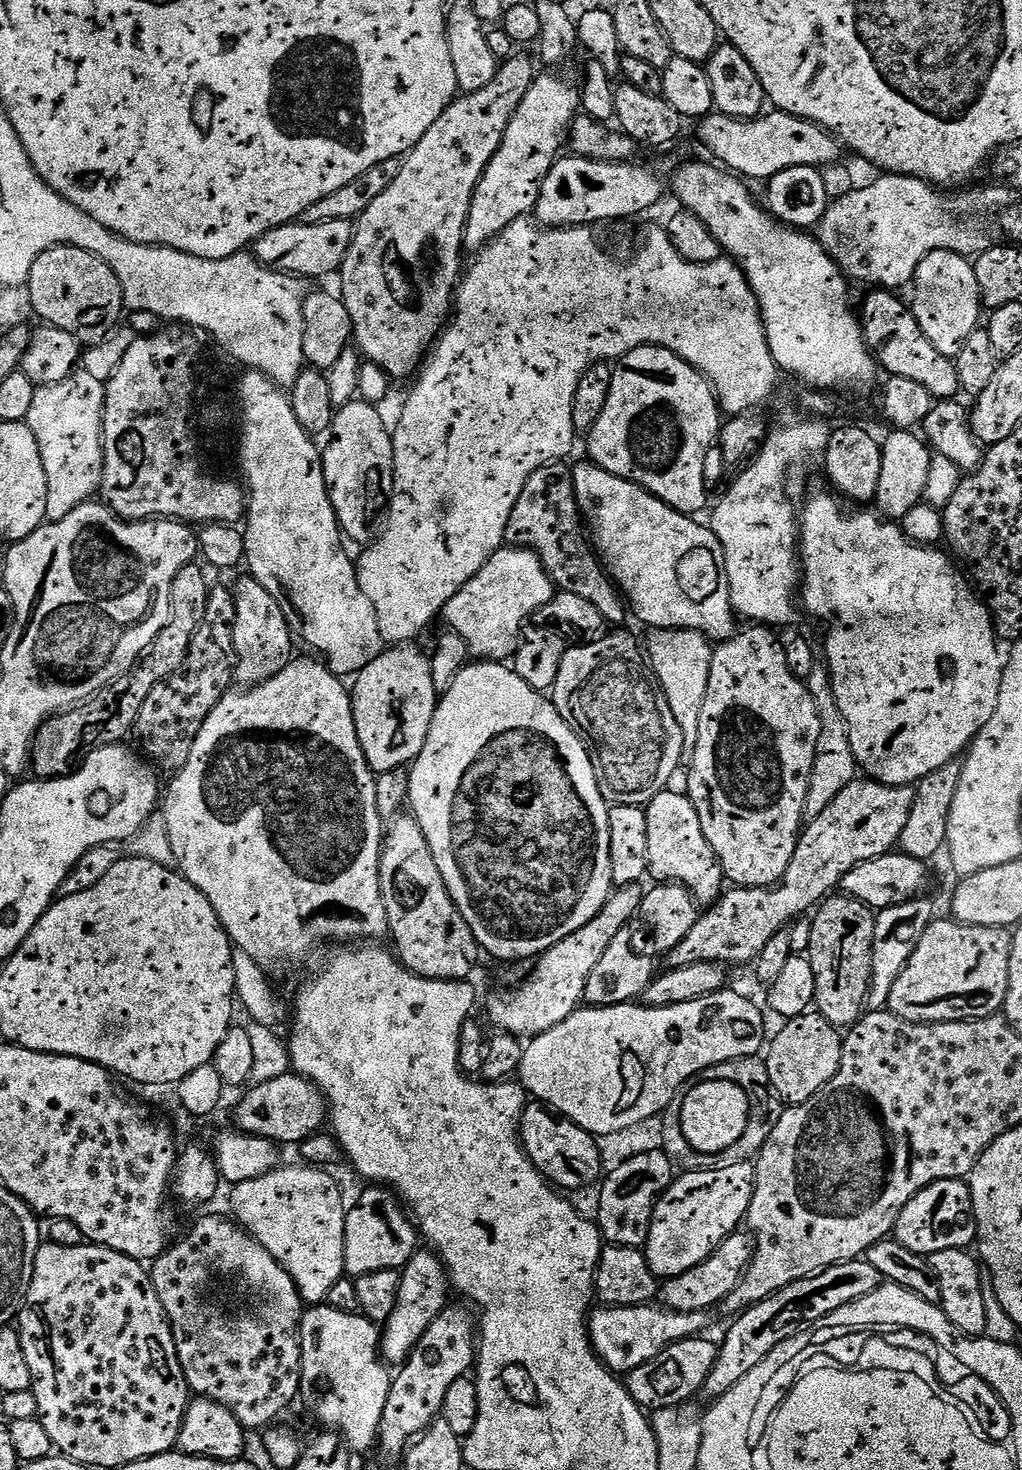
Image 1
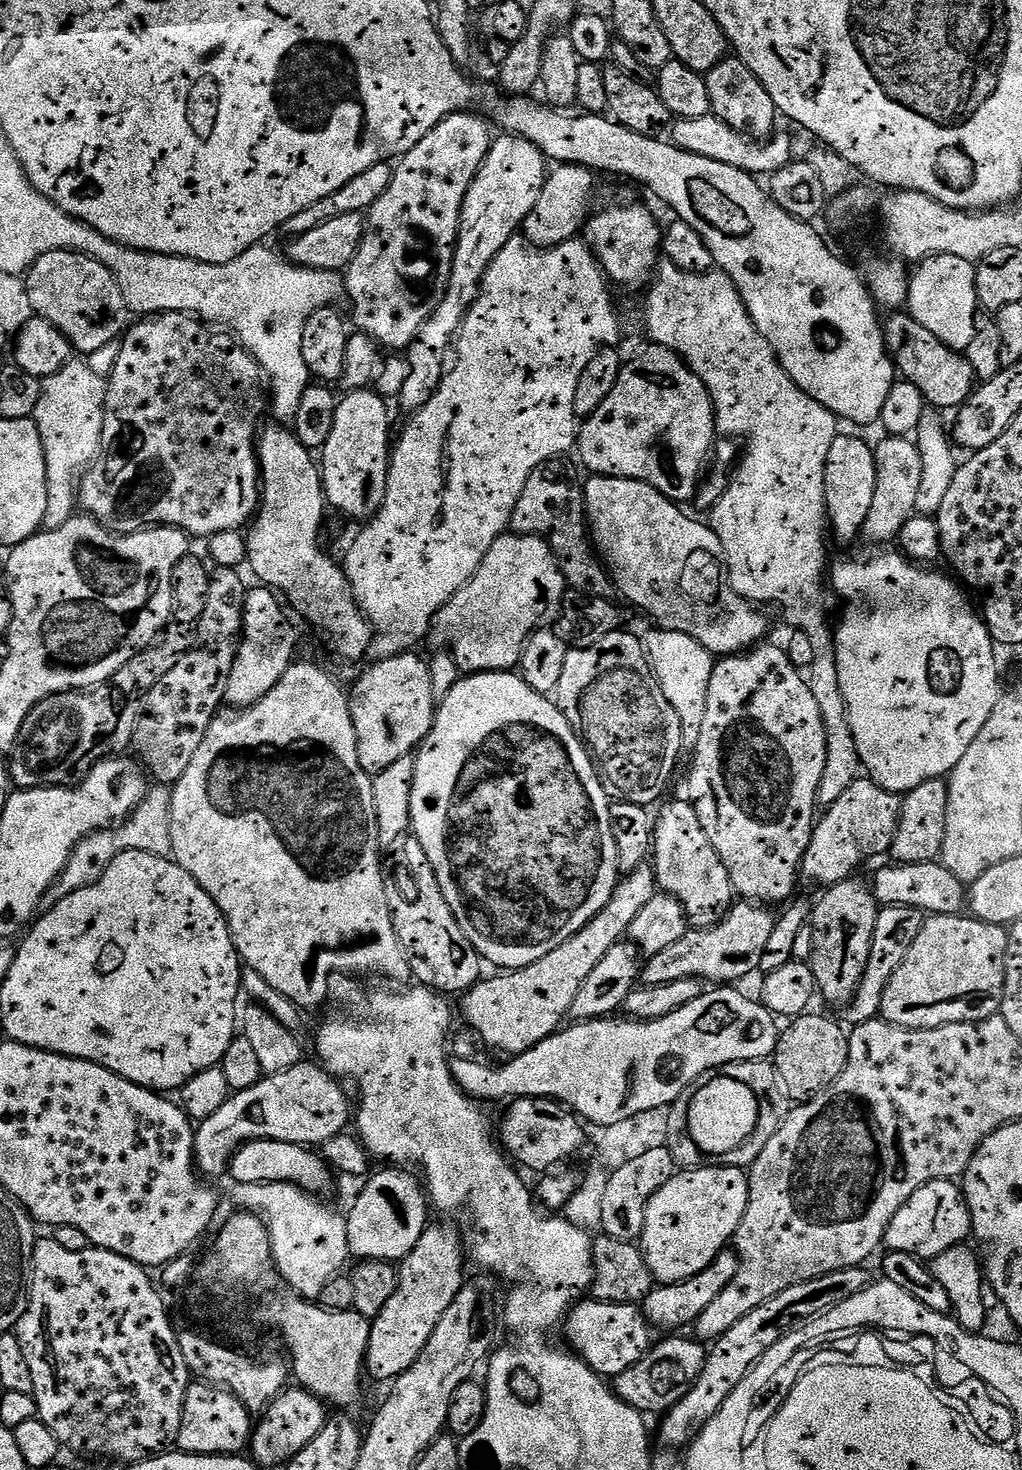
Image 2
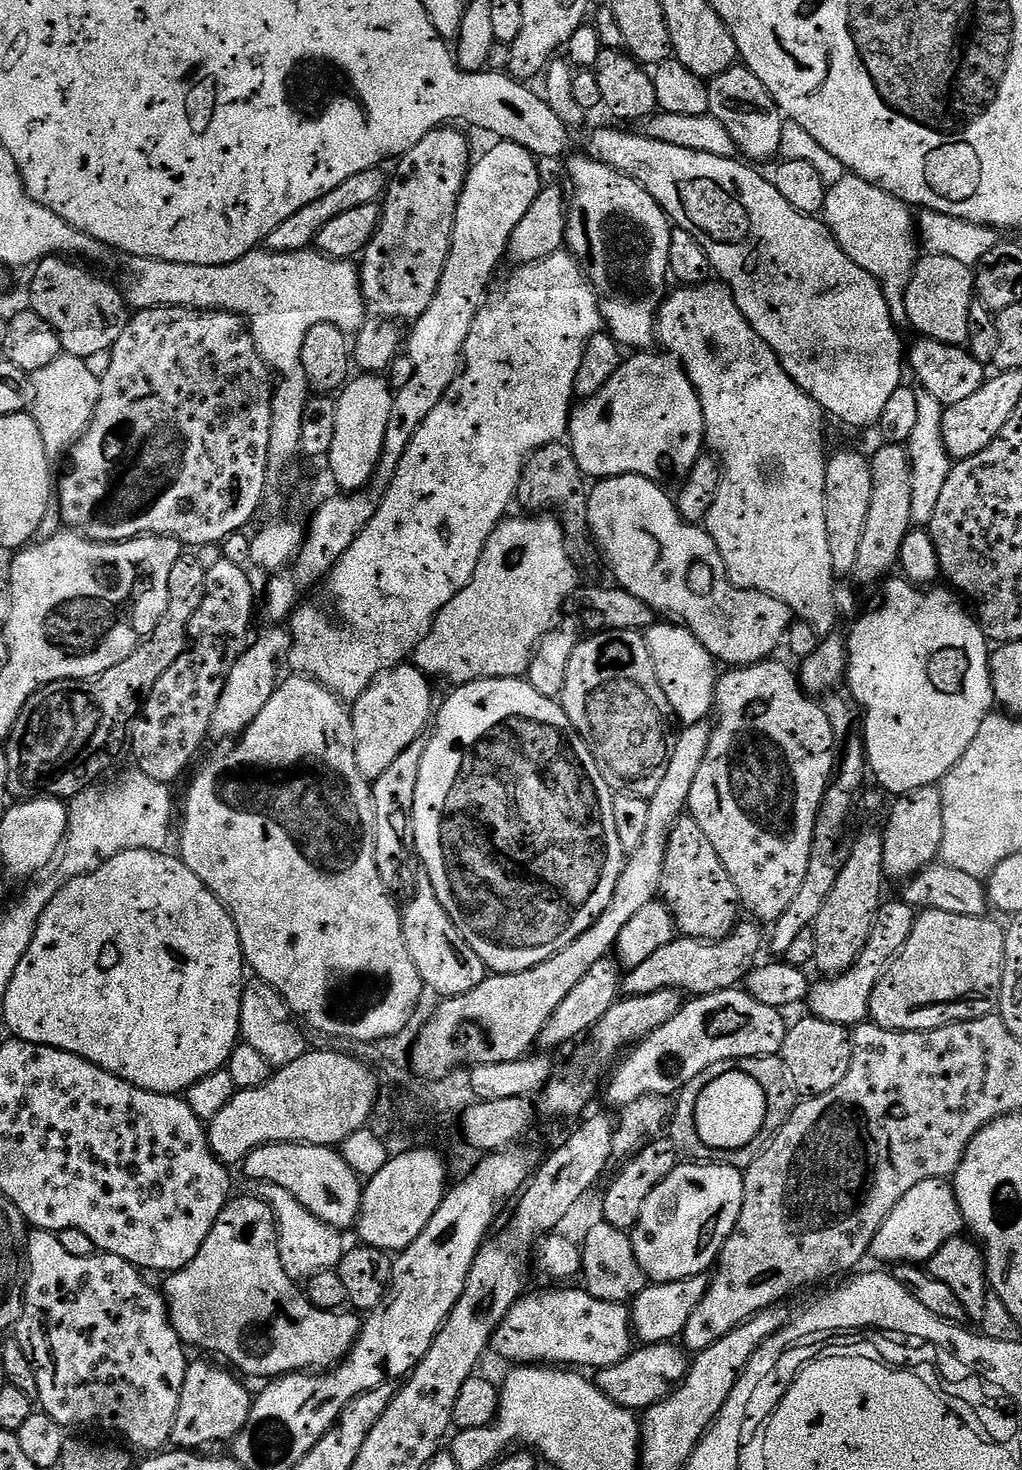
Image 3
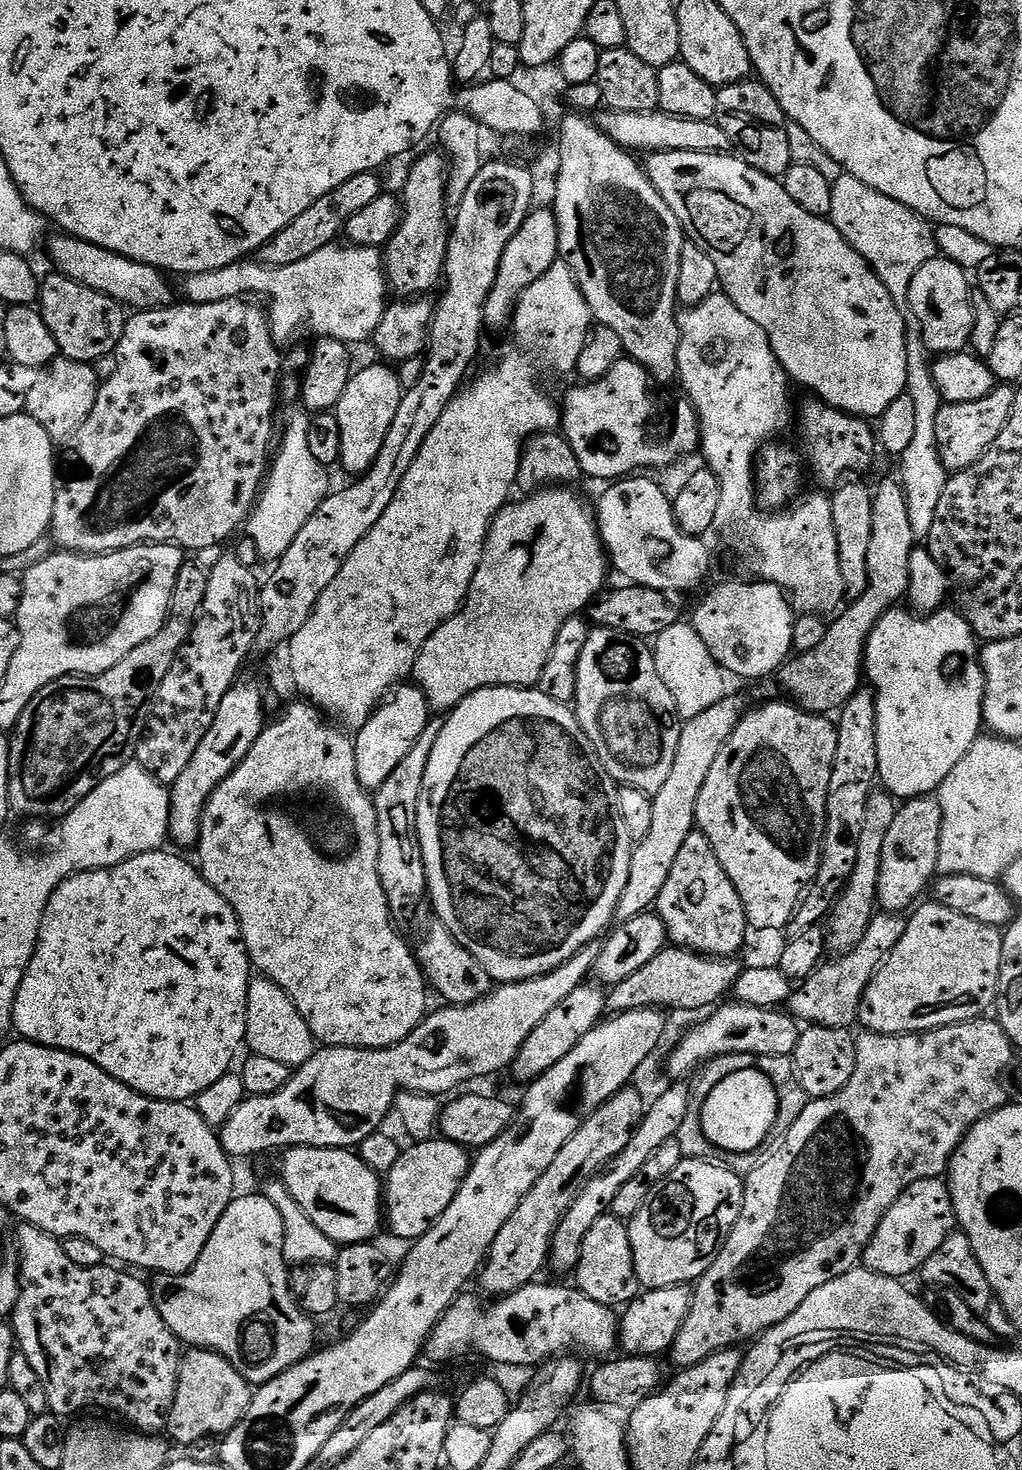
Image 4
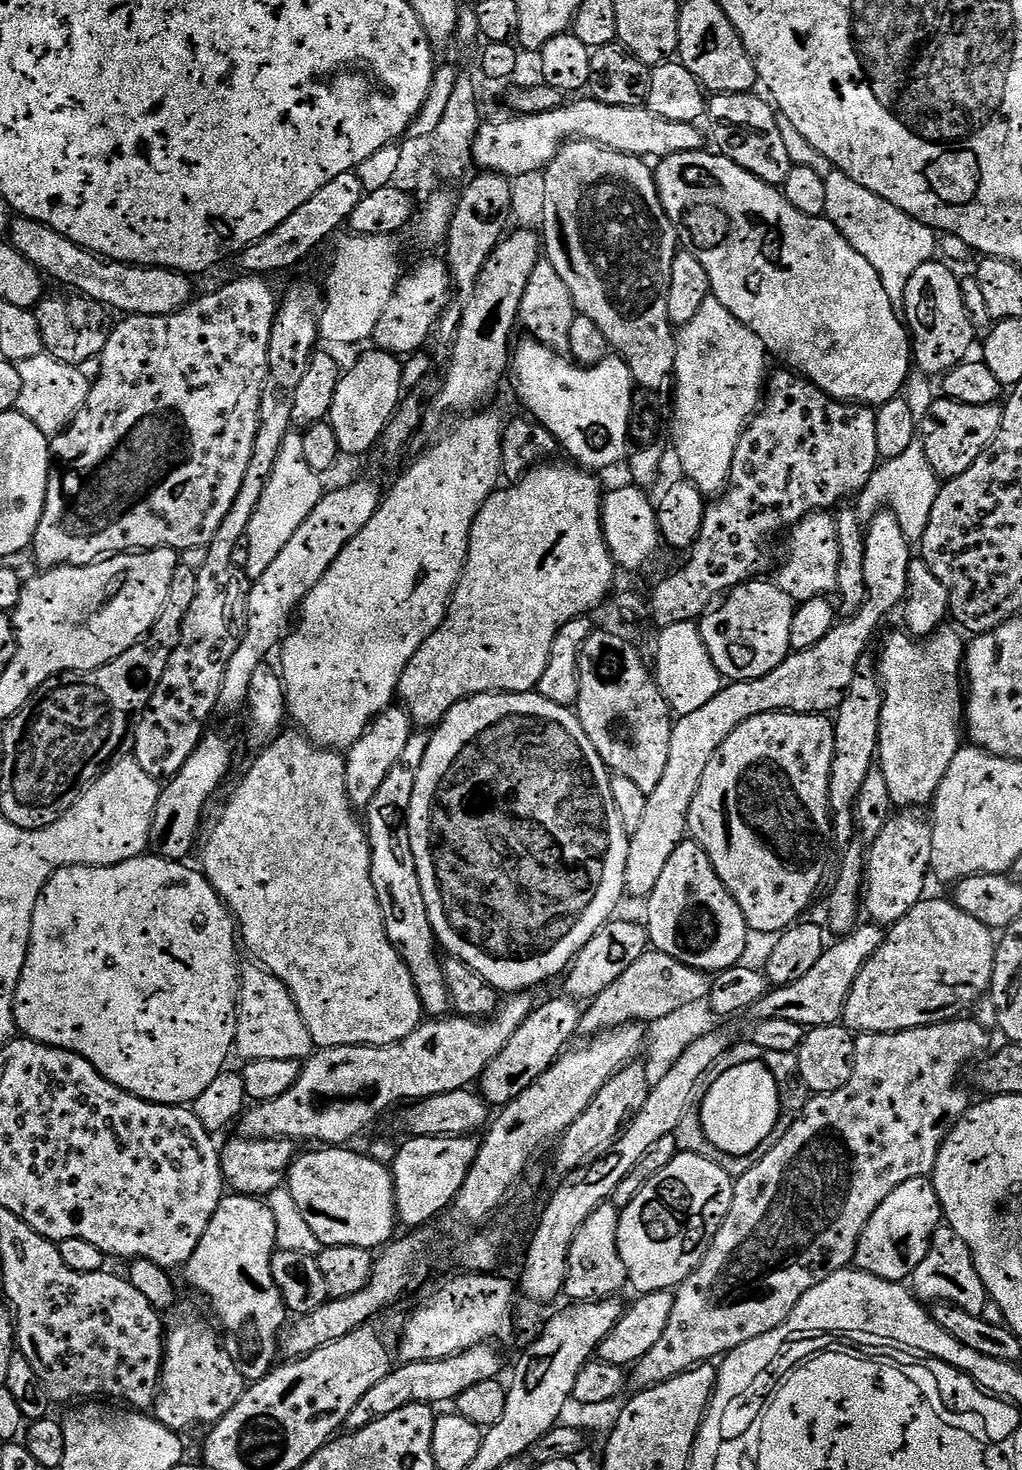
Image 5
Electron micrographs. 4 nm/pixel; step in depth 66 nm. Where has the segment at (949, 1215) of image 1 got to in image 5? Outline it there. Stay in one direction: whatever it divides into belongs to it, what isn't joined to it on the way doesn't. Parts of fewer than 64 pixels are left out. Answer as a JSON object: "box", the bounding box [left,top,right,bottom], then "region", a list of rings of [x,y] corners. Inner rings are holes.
{"box":[855,1177,944,1281],"region":[[[929,1177],[910,1178],[910,1182],[902,1182],[902,1186],[898,1186],[898,1190],[894,1190],[894,1194],[890,1194],[890,1198],[886,1198],[886,1202],[878,1206],[878,1210],[874,1210],[870,1222],[866,1222],[866,1230],[862,1230],[862,1238],[856,1247],[855,1267],[859,1271],[883,1280],[907,1281],[912,1271],[918,1266],[918,1262],[926,1258],[934,1234],[937,1228],[941,1227],[943,1220],[944,1211],[940,1209],[938,1194]]]}

